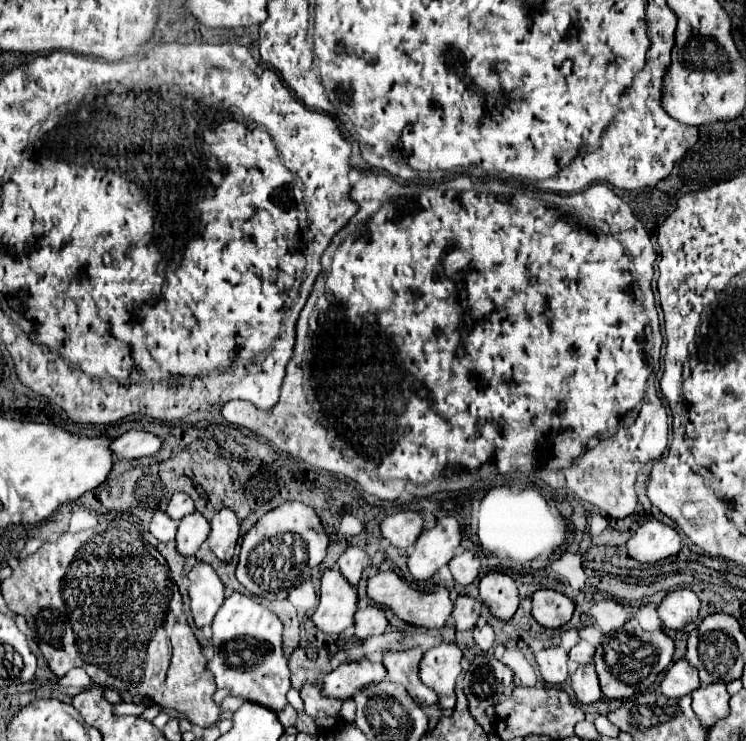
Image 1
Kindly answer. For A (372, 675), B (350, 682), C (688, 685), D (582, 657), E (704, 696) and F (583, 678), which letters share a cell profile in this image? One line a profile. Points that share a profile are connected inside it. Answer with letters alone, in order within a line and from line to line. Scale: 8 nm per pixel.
A B
C
D
E
F

